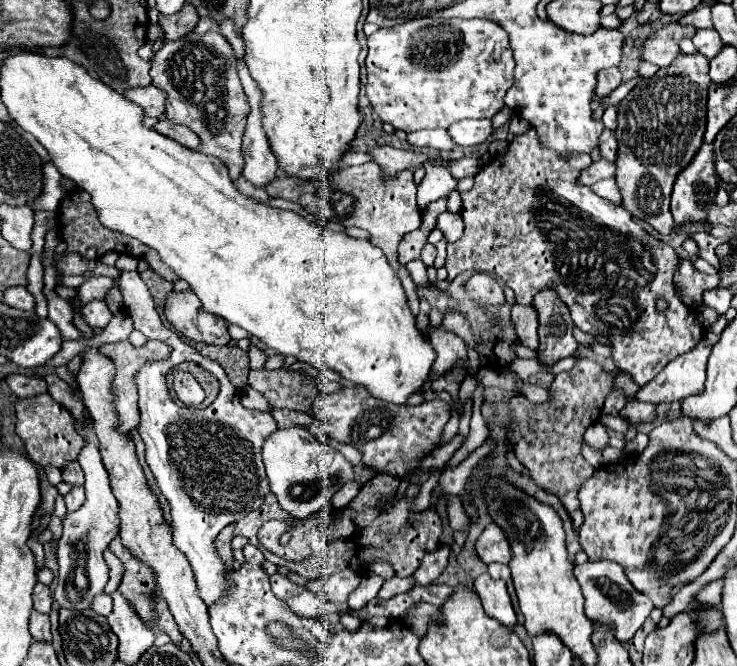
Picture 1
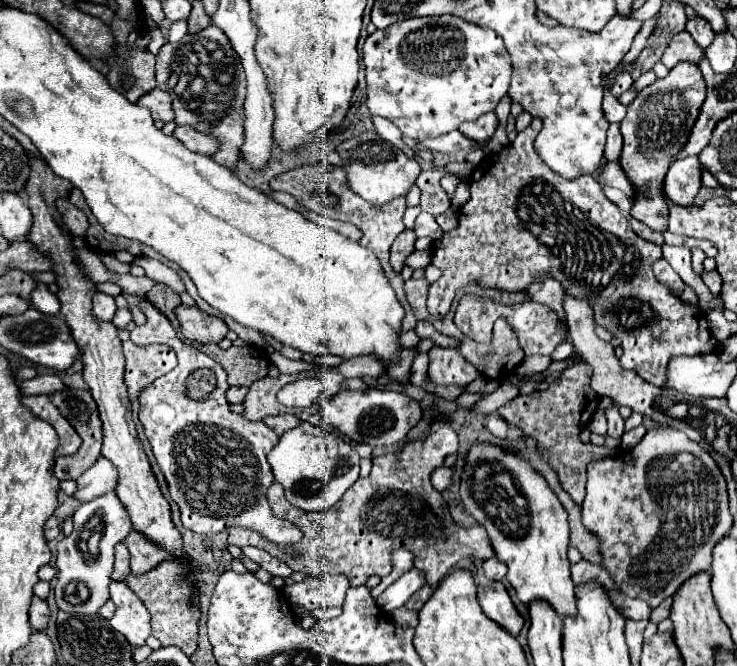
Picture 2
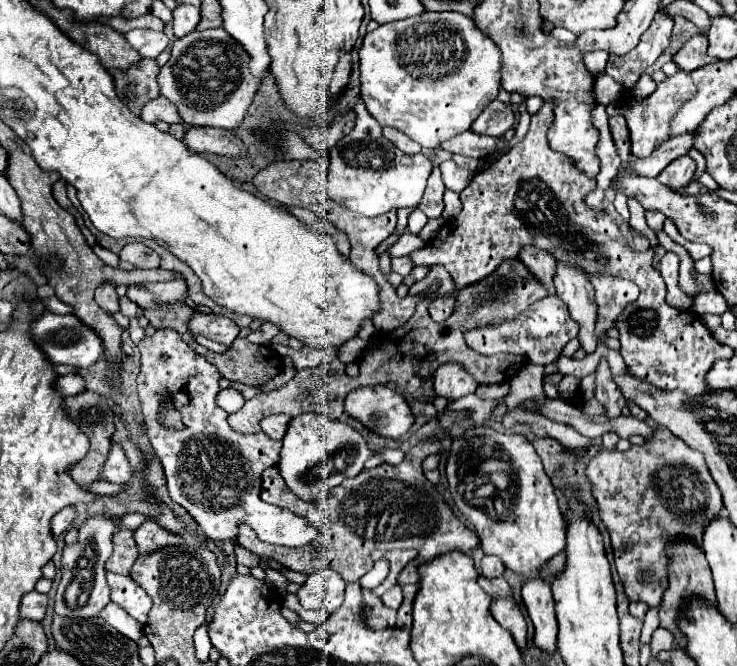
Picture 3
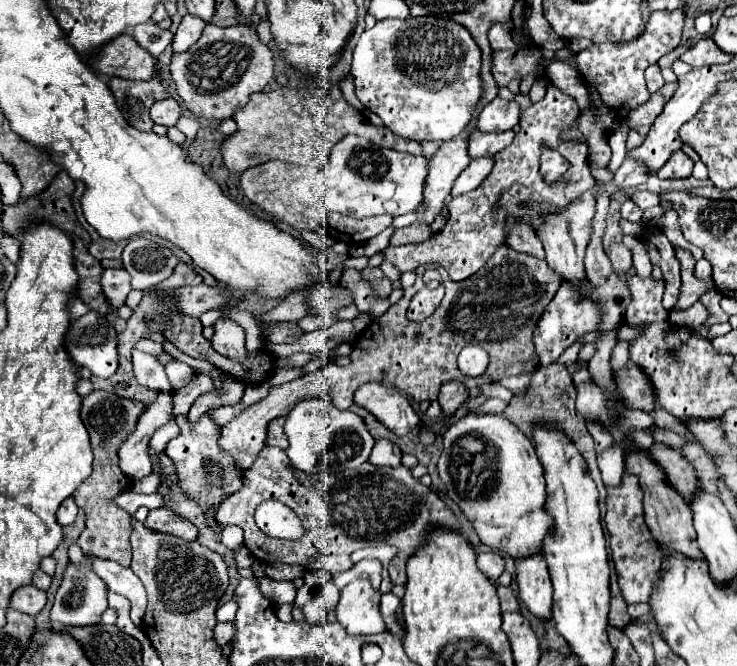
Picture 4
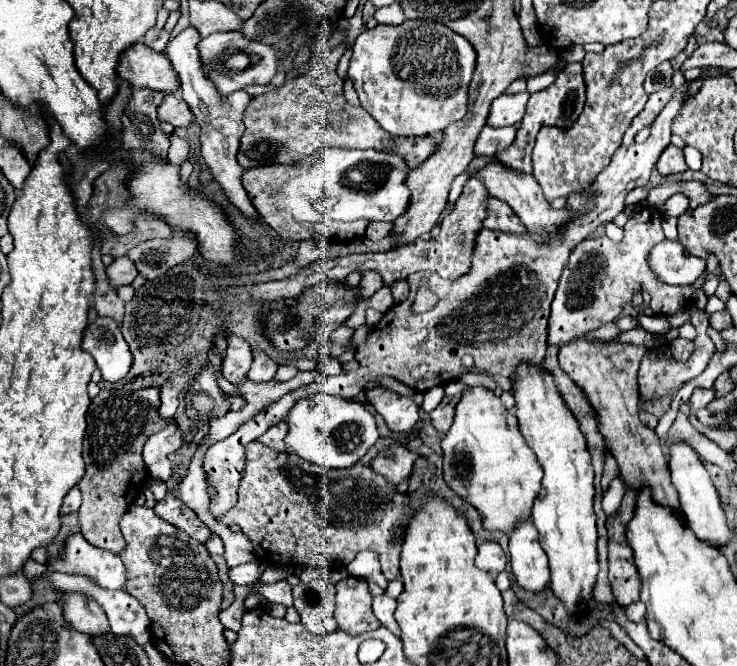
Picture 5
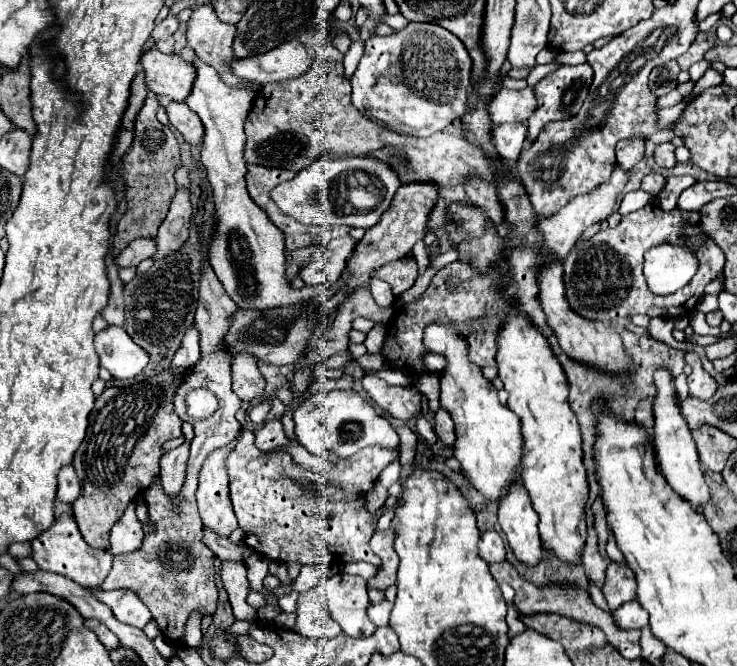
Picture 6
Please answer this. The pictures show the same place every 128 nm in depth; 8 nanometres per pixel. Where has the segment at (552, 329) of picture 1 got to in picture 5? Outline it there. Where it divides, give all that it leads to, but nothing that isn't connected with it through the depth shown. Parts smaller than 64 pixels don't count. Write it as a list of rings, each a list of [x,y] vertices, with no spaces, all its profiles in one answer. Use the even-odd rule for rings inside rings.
[[[496,198],[486,200],[488,216],[484,218],[484,226],[490,230],[502,230],[502,232],[512,232],[512,234],[522,234],[524,224],[520,224],[520,218],[512,212],[512,208]]]

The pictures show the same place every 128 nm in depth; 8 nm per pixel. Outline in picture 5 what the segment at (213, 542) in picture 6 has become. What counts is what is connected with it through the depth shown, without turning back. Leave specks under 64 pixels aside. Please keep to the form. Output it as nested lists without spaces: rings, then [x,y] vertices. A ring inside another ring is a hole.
[[[172,474],[168,480],[166,480],[166,486],[168,486],[168,492],[166,496],[154,506],[156,514],[160,518],[164,518],[166,522],[170,522],[172,526],[184,530],[186,534],[190,534],[194,540],[206,544],[208,538],[212,536],[212,530],[198,518],[198,514],[188,508],[178,496],[176,496],[176,490],[180,486],[180,476]]]

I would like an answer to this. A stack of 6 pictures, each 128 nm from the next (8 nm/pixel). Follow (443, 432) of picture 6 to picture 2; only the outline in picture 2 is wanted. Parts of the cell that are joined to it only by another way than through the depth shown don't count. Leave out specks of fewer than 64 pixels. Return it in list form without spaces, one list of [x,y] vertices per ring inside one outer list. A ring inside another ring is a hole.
[[[438,348],[430,350],[430,368],[428,374],[438,386],[468,386],[480,376],[480,372],[456,350],[456,348]]]

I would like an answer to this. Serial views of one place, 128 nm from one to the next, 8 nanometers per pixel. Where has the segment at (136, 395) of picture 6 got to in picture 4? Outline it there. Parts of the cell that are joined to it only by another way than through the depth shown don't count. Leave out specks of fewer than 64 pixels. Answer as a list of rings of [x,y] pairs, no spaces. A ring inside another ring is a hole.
[[[94,390],[92,394],[88,394],[82,400],[82,420],[90,434],[90,444],[92,444],[92,452],[94,452],[94,464],[92,464],[94,470],[88,476],[88,480],[84,480],[80,484],[80,488],[74,492],[76,504],[80,508],[84,508],[84,512],[86,512],[86,528],[78,538],[78,546],[86,554],[116,560],[122,566],[130,566],[130,560],[132,560],[130,542],[128,542],[130,514],[126,510],[122,510],[120,506],[114,506],[112,498],[130,490],[132,480],[118,466],[118,448],[136,430],[136,424],[144,410],[146,410],[144,402],[120,398],[120,396],[104,392],[104,390]]]

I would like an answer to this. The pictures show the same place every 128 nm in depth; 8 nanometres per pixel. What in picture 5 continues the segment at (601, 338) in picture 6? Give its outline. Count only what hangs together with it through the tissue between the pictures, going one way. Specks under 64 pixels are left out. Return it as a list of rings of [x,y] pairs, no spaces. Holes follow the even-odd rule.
[[[586,336],[580,340],[572,340],[572,344],[564,344],[558,352],[558,360],[562,370],[586,392],[590,404],[598,412],[600,432],[608,442],[610,452],[618,460],[620,476],[632,488],[650,486],[654,492],[654,500],[662,506],[670,506],[680,512],[676,488],[670,482],[668,460],[664,454],[662,440],[638,418],[638,368],[642,356],[648,352],[646,346],[624,344],[624,342],[590,342]]]

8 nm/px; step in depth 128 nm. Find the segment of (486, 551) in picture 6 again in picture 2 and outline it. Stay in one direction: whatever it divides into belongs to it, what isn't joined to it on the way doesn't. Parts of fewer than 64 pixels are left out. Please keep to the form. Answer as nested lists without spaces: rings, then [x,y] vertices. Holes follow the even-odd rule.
[[[488,558],[482,562],[482,570],[488,580],[502,580],[506,576],[506,564],[498,558]]]

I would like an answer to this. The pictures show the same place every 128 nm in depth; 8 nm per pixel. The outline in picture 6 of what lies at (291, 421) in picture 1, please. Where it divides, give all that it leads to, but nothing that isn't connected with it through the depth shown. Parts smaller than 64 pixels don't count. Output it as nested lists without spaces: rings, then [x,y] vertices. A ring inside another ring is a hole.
[[[280,420],[264,422],[264,426],[258,428],[254,434],[256,434],[256,448],[260,448],[262,452],[272,450],[276,446],[288,446],[288,438],[286,438],[286,434],[282,430]]]

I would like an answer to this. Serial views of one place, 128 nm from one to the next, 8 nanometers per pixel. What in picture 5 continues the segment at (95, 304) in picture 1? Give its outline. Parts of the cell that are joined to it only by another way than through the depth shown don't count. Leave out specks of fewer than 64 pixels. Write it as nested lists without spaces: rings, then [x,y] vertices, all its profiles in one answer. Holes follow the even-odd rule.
[[[120,256],[116,258],[108,268],[106,268],[114,288],[122,286],[122,284],[132,284],[132,280],[136,278],[136,264],[132,264],[132,260],[128,260],[128,256]]]

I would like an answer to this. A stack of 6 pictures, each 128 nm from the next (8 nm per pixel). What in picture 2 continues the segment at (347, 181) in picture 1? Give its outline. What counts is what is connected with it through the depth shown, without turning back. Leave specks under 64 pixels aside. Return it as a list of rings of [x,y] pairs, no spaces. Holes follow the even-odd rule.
[[[312,164],[312,166],[300,166],[300,168],[294,168],[294,170],[282,172],[276,178],[270,180],[270,188],[292,194],[298,200],[298,204],[302,204],[306,208],[312,208],[318,214],[326,214],[326,216],[330,216],[334,220],[352,222],[354,226],[358,226],[358,230],[362,232],[360,246],[364,246],[364,248],[368,248],[368,250],[372,250],[376,254],[376,258],[380,260],[380,264],[382,264],[382,268],[386,272],[386,278],[390,280],[390,286],[394,288],[394,292],[396,292],[396,296],[398,296],[398,300],[400,300],[400,304],[402,304],[402,308],[406,312],[402,332],[408,332],[408,330],[412,330],[416,326],[414,312],[410,310],[410,304],[408,304],[404,288],[402,288],[402,278],[400,278],[400,274],[396,274],[392,270],[392,266],[388,262],[390,244],[404,230],[404,224],[402,224],[402,216],[404,216],[404,210],[406,210],[406,200],[404,198],[396,198],[390,204],[374,208],[368,202],[364,202],[360,196],[356,196],[354,192],[348,192],[346,180],[344,180],[344,170],[342,170],[342,167],[333,166],[332,164]]]

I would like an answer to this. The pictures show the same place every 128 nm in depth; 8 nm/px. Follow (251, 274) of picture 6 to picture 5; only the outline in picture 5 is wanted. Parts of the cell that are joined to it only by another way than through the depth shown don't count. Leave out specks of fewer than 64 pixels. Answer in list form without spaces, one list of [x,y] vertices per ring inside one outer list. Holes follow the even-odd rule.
[[[186,28],[184,32],[180,32],[166,48],[168,58],[174,64],[174,70],[180,76],[182,82],[182,98],[188,104],[188,108],[192,110],[192,114],[196,116],[196,122],[202,128],[200,134],[200,144],[202,144],[202,158],[208,164],[212,178],[220,184],[220,188],[226,192],[226,198],[250,220],[262,220],[260,214],[256,214],[256,208],[252,208],[252,202],[248,200],[248,192],[242,186],[242,174],[244,168],[240,168],[238,160],[236,160],[236,152],[240,148],[240,138],[244,132],[244,110],[248,106],[248,102],[252,100],[248,92],[238,90],[232,92],[228,96],[220,94],[216,90],[216,86],[208,80],[208,76],[204,76],[204,68],[202,68],[202,60],[200,60],[200,52],[198,52],[198,42],[200,36],[194,28]]]

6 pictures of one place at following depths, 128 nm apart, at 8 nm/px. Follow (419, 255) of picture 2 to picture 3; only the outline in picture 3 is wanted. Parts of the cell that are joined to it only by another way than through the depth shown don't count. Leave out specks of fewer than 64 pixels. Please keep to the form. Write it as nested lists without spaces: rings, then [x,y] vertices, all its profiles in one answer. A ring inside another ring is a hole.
[[[402,256],[402,258],[394,258],[392,260],[392,270],[394,272],[398,272],[400,276],[408,276],[410,274],[410,270],[412,270],[412,262],[410,262],[410,258],[408,256]]]

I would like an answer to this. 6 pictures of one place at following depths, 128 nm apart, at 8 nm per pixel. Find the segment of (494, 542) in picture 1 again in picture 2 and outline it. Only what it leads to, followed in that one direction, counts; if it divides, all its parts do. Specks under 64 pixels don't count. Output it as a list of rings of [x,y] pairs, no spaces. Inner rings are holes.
[[[434,420],[424,438],[408,442],[400,452],[372,460],[372,472],[366,478],[358,478],[352,488],[326,512],[300,512],[292,508],[284,496],[284,488],[272,482],[268,488],[268,502],[278,518],[286,518],[304,532],[304,552],[290,556],[284,548],[260,540],[258,533],[245,528],[234,527],[228,532],[228,544],[246,548],[256,546],[272,556],[280,558],[294,572],[308,576],[318,574],[346,574],[352,586],[360,586],[368,576],[386,576],[390,572],[390,554],[398,548],[410,550],[416,556],[414,568],[424,572],[430,586],[436,586],[450,568],[462,558],[486,560],[494,556],[482,526],[460,528],[454,524],[448,504],[442,494],[432,488],[430,472],[442,466],[444,458],[458,450],[458,434],[448,422]]]

